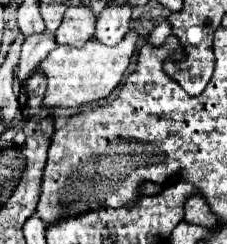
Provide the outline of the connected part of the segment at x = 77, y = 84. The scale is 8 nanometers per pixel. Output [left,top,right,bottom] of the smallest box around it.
[41,30,139,106]

